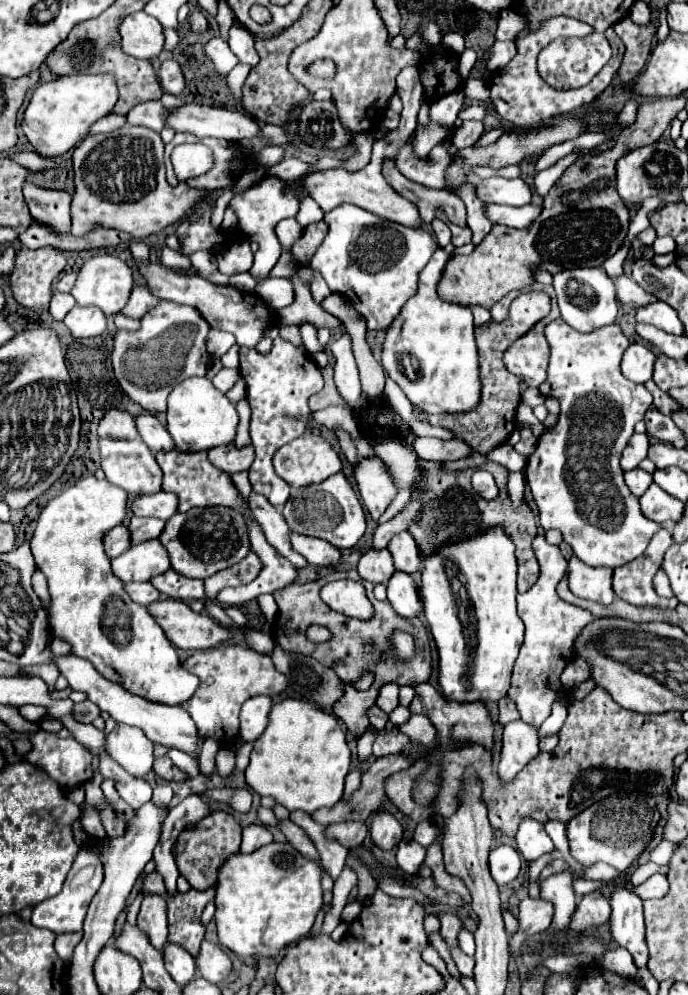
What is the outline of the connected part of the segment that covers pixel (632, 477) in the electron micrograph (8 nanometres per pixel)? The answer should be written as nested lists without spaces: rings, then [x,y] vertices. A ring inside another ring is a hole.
[[[634,468],[634,470],[624,472],[624,478],[626,478],[626,484],[634,496],[642,496],[648,490],[648,486],[652,484],[652,474],[644,472],[642,468]]]

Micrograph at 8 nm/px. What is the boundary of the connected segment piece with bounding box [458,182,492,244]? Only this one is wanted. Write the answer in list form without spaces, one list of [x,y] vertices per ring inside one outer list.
[[[466,182],[458,196],[464,200],[466,208],[468,208],[468,228],[472,230],[472,244],[480,244],[482,238],[490,232],[492,228],[492,222],[488,222],[488,218],[484,218],[484,212],[482,212],[482,206],[484,202],[480,202],[472,190],[472,184]]]

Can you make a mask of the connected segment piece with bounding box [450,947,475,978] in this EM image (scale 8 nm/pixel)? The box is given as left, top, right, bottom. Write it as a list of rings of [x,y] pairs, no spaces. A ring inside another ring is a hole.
[[[460,947],[453,948],[450,953],[460,974],[474,978],[474,958],[466,955]]]

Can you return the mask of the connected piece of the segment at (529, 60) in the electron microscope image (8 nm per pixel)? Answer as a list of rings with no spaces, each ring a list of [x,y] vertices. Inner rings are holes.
[[[552,16],[548,18],[546,22],[540,22],[540,28],[530,32],[528,36],[524,38],[518,38],[516,40],[516,56],[500,70],[500,74],[492,74],[490,78],[490,100],[496,108],[496,112],[500,114],[500,118],[504,118],[506,122],[510,122],[512,126],[532,126],[536,122],[544,122],[544,120],[550,120],[554,116],[560,116],[560,114],[568,114],[568,112],[574,112],[578,110],[580,106],[584,104],[590,104],[596,100],[596,96],[610,84],[612,76],[616,74],[618,66],[620,66],[620,60],[622,60],[622,54],[624,54],[624,46],[620,42],[620,38],[612,32],[612,27],[605,31],[605,36],[608,39],[612,48],[614,48],[614,56],[612,60],[594,76],[594,80],[582,88],[574,88],[574,90],[556,90],[556,88],[550,88],[538,74],[536,70],[536,56],[538,52],[556,36],[565,37],[582,37],[590,35],[593,32],[593,28],[582,22],[582,20],[576,20],[576,18],[570,18],[570,16]]]

